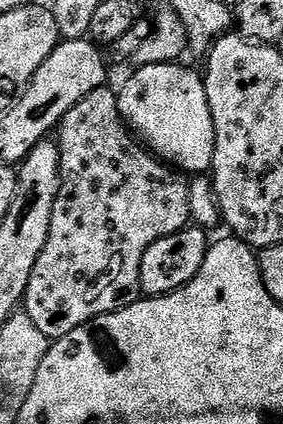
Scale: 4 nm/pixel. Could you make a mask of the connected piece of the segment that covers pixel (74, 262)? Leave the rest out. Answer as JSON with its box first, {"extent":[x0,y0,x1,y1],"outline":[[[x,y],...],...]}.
{"extent":[23,86,190,341],"outline":[[[109,86],[97,88],[91,94],[87,94],[87,98],[83,98],[77,106],[61,119],[60,125],[55,132],[58,153],[61,155],[61,185],[54,202],[46,245],[43,246],[42,253],[39,254],[38,261],[35,262],[34,269],[31,270],[30,284],[26,288],[23,299],[23,310],[31,318],[31,322],[35,322],[35,326],[39,326],[41,333],[49,337],[50,341],[71,334],[71,330],[75,330],[84,324],[90,324],[95,318],[118,312],[120,308],[130,308],[142,295],[141,263],[143,262],[143,254],[147,254],[147,250],[159,238],[167,238],[171,234],[183,230],[190,223],[189,180],[180,171],[174,170],[170,165],[158,160],[156,156],[146,151],[140,143],[131,139],[131,133],[125,127],[121,118],[121,111],[117,105],[117,92],[114,89],[111,90],[111,88]]]}

